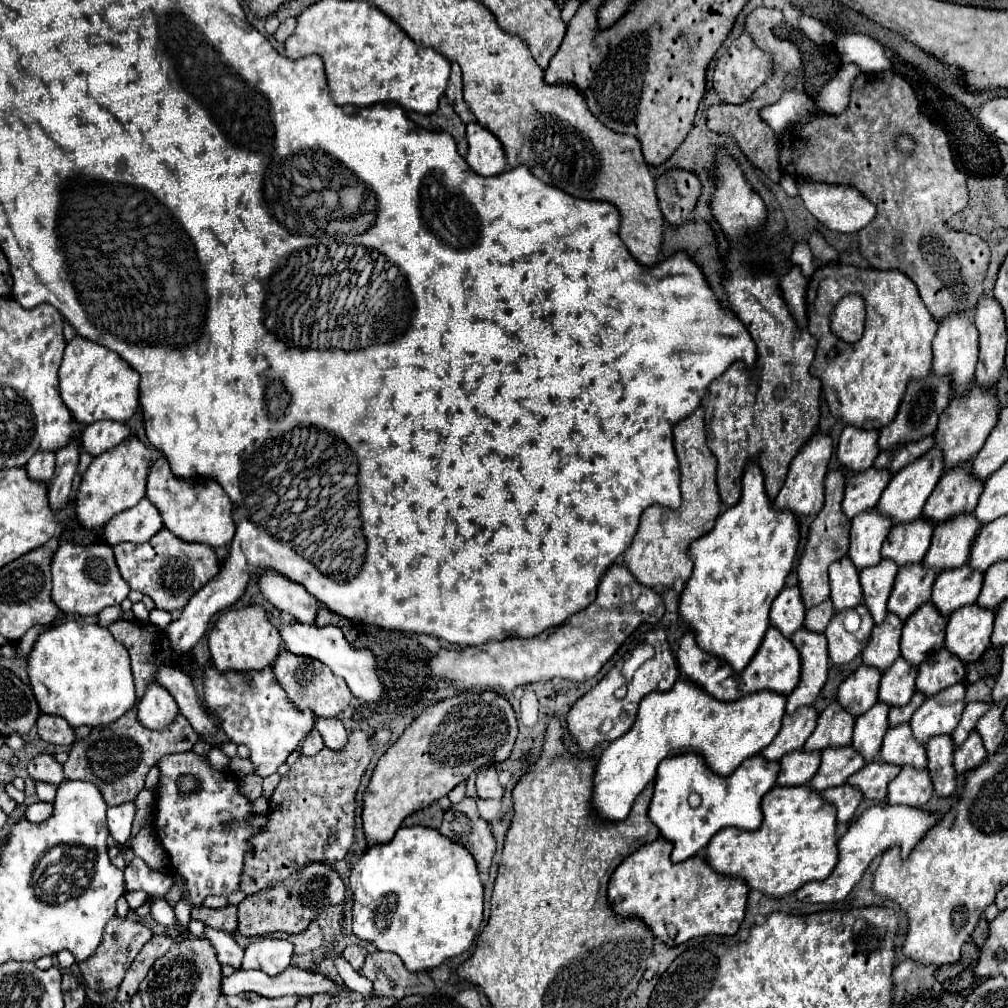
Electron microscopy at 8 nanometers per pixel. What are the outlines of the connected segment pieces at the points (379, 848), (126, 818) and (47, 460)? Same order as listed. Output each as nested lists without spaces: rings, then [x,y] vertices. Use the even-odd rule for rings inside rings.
[[[400,827],[390,843],[368,847],[352,867],[350,887],[354,893],[354,935],[376,943],[380,951],[396,953],[408,971],[430,971],[442,961],[468,951],[482,925],[484,887],[472,853],[432,827]]]
[[[134,801],[108,807],[108,829],[110,829],[110,835],[114,837],[116,843],[122,845],[128,841],[134,817],[136,817],[136,803]]]
[[[38,451],[26,463],[26,471],[28,471],[28,475],[32,475],[32,479],[40,479],[40,481],[48,483],[50,477],[54,475],[54,453],[52,451]]]

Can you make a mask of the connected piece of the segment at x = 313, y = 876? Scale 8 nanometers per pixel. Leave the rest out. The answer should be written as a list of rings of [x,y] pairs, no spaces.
[[[308,863],[300,871],[294,871],[288,879],[246,897],[238,905],[238,931],[240,935],[266,935],[274,931],[302,933],[308,925],[328,907],[344,903],[344,883],[334,867],[324,867],[324,863]]]

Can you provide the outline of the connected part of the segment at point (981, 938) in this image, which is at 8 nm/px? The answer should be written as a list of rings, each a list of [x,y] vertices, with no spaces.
[[[982,917],[982,919],[978,921],[974,933],[972,933],[972,939],[974,939],[974,943],[976,943],[978,947],[982,947],[982,945],[986,943],[986,937],[988,937],[988,921],[986,921],[986,917]]]

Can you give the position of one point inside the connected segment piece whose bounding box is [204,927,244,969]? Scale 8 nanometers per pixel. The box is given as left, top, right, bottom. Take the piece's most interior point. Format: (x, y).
(227, 949)

